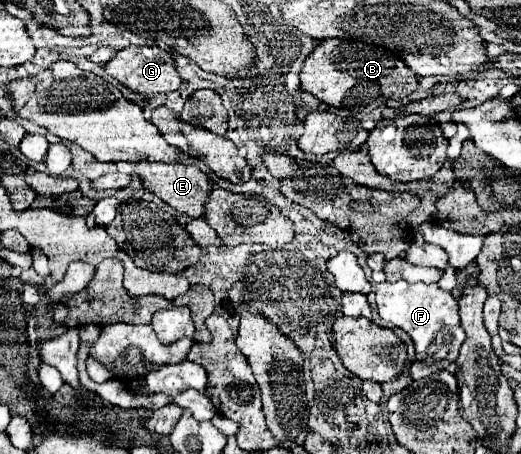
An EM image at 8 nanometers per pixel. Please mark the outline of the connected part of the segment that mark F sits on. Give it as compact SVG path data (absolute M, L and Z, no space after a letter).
M382 282L376 284L376 306L382 320L392 322L396 328L402 328L416 346L416 356L410 366L410 378L426 378L438 370L446 370L458 356L466 334L460 326L460 314L456 298L450 292L438 288L438 284L408 284L408 282Z

